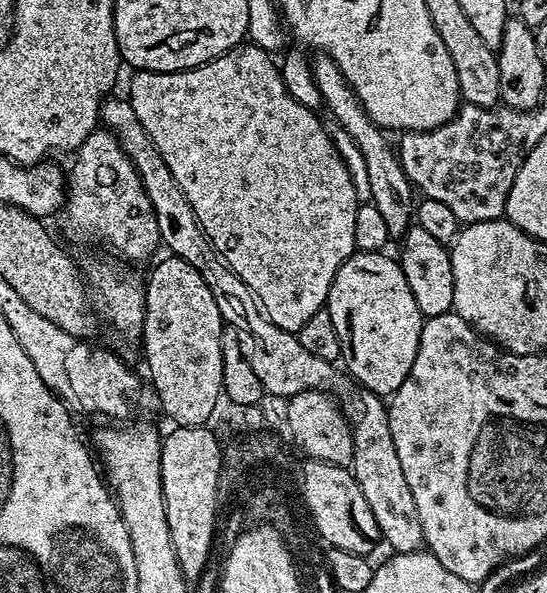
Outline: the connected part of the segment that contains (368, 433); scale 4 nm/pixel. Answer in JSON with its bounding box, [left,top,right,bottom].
[99,100,425,553]

